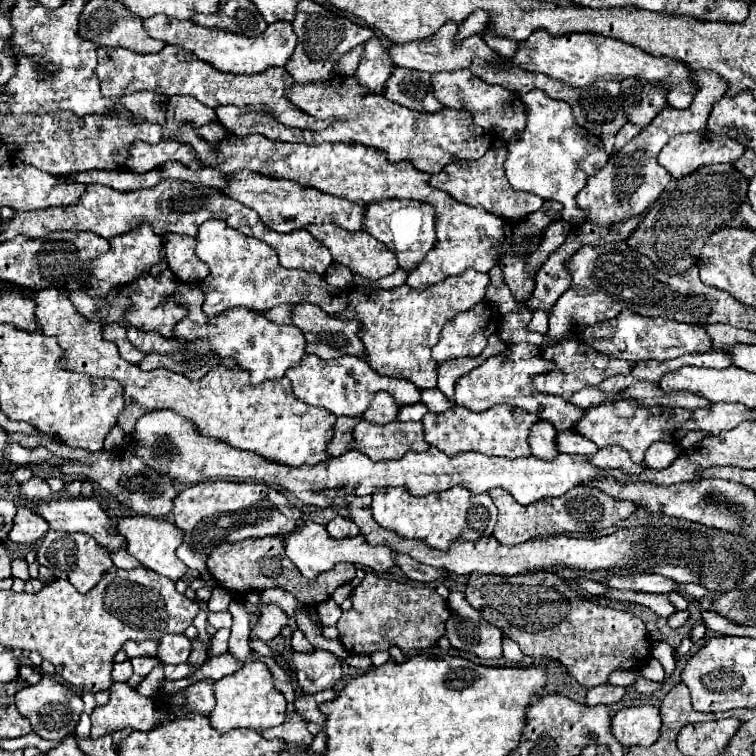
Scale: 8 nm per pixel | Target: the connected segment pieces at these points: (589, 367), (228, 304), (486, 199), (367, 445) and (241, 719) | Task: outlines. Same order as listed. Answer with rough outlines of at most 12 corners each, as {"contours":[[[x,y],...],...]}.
{"contours":[[[566,339],[544,351],[556,369],[534,389],[566,401],[588,385],[632,371],[622,361]],[[208,219],[196,255],[208,317],[314,303],[348,305],[318,273],[284,269],[276,251]],[[506,149],[454,161],[430,185],[502,219],[522,219],[544,201],[504,175]],[[360,419],[352,447],[372,461],[426,451],[414,421],[372,425]],[[258,659],[216,681],[210,725],[262,731],[286,699]]]}

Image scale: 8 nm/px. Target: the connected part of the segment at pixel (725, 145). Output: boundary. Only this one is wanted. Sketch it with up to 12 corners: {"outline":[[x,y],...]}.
{"outline":[[712,131],[672,137],[658,163],[674,177],[734,163],[744,145]]}

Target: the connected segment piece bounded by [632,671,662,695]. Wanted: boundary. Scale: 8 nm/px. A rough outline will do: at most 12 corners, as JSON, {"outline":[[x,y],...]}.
{"outline":[[636,671],[636,685],[632,685],[638,693],[652,695],[662,685],[650,679],[640,677]]}

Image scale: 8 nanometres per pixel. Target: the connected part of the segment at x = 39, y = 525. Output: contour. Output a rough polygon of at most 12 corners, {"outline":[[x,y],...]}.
{"outline":[[20,507],[8,539],[36,543],[48,523],[28,507]]}

